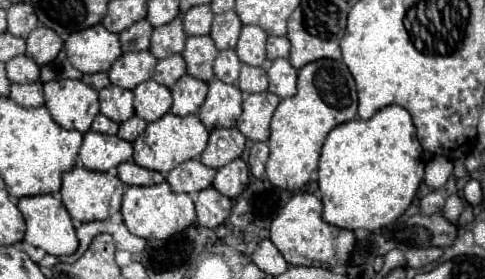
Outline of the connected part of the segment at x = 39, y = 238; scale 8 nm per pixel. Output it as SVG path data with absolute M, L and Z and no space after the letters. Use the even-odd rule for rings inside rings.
M44 193L44 195L30 195L30 197L22 197L18 201L18 209L26 221L26 235L24 239L34 245L44 249L50 255L70 255L78 249L78 237L72 225L72 219L62 203L62 199L58 195L52 193Z

